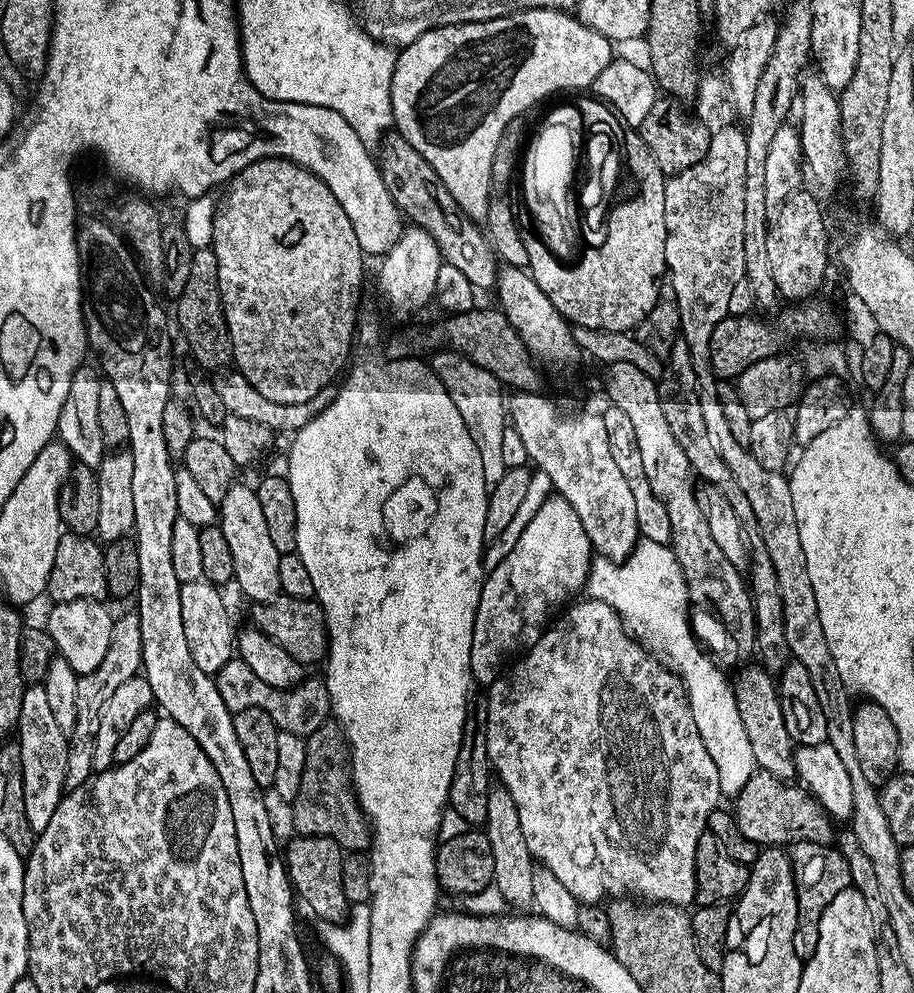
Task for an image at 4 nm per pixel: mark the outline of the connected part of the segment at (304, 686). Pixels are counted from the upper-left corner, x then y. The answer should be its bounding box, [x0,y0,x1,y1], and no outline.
[214,658,329,738]

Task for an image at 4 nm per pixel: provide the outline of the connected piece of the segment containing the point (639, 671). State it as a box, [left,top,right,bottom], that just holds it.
[486,598,722,905]

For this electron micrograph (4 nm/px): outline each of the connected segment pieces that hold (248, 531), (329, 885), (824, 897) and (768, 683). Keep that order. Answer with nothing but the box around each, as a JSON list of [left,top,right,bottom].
[[218,482,281,603],[282,835,350,922],[790,840,852,961],[734,666,796,781]]

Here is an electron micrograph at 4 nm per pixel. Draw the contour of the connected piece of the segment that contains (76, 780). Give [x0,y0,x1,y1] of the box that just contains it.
[66,611,142,789]

